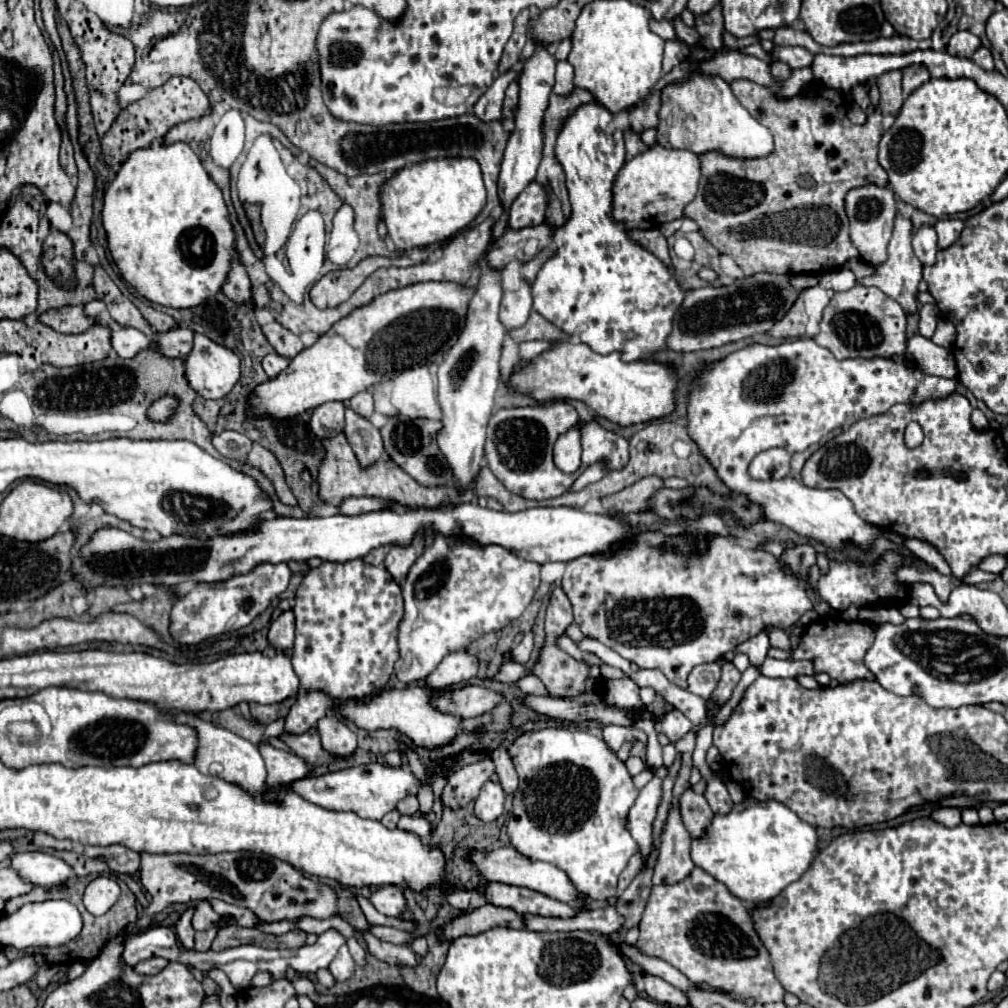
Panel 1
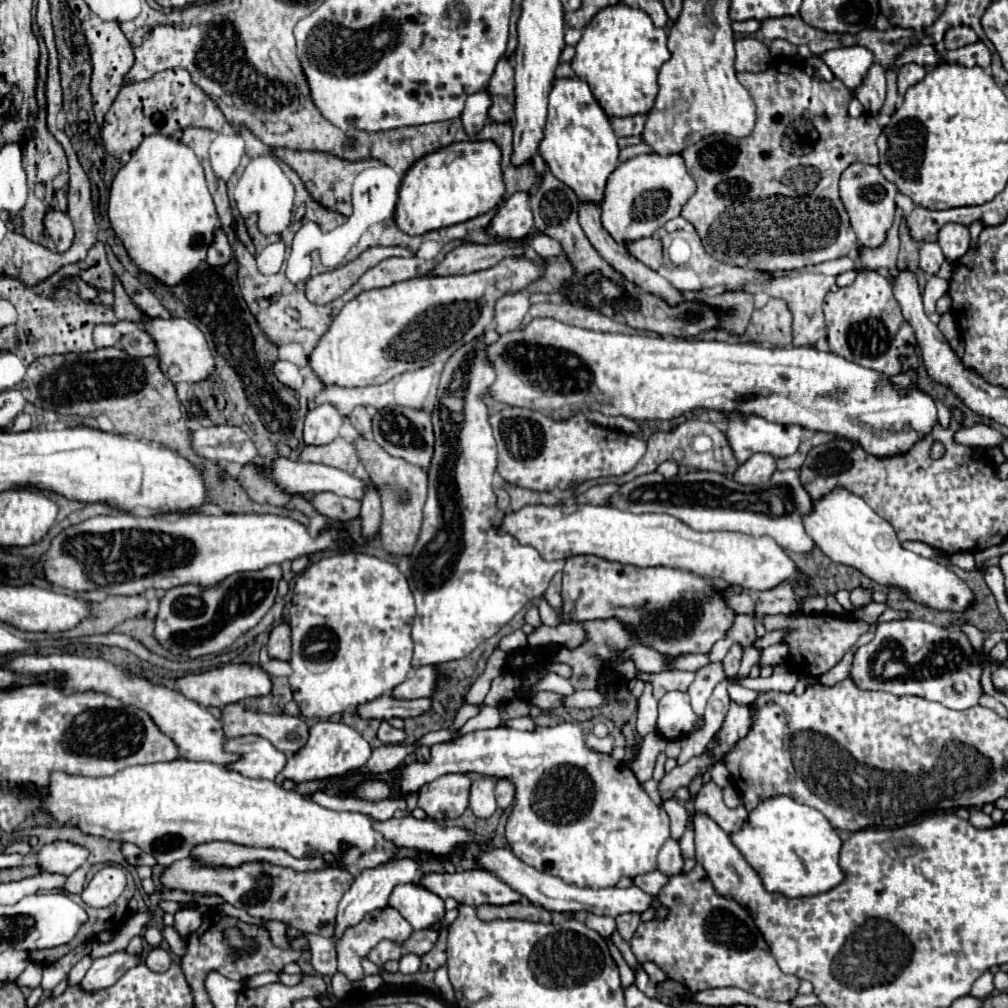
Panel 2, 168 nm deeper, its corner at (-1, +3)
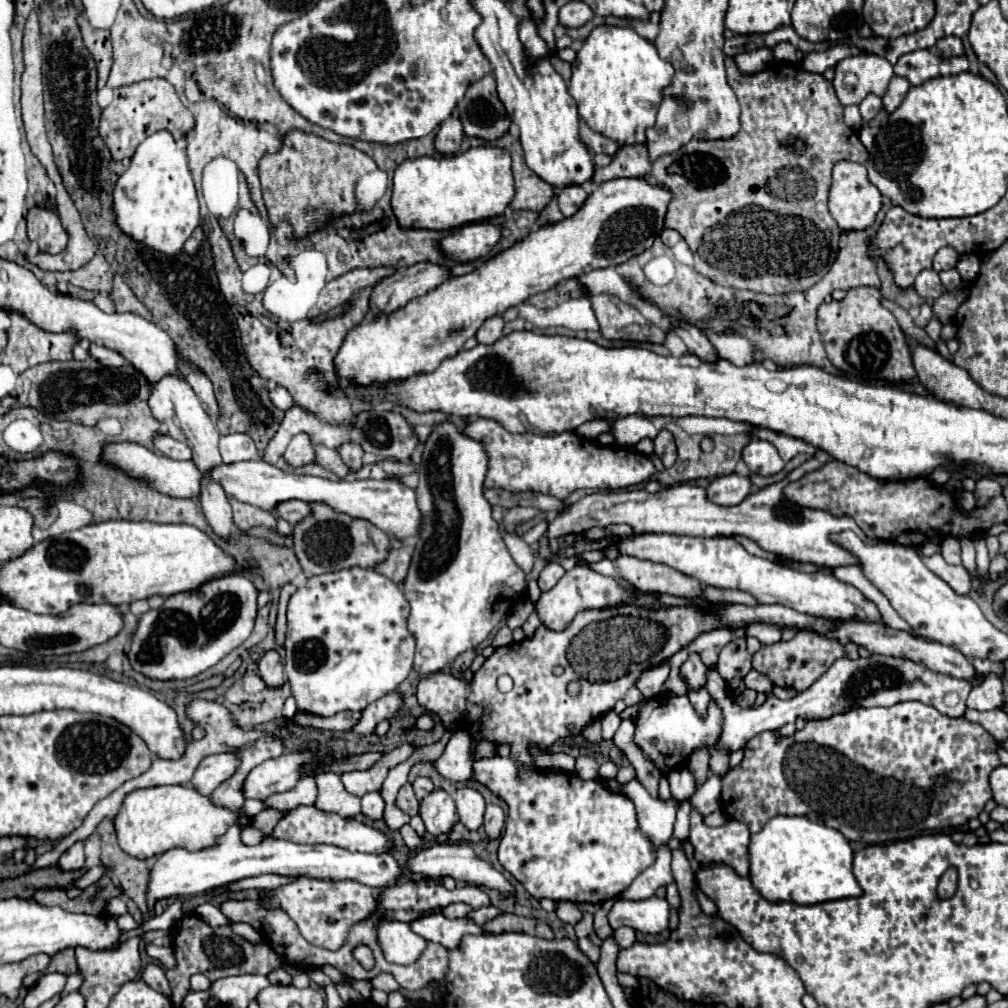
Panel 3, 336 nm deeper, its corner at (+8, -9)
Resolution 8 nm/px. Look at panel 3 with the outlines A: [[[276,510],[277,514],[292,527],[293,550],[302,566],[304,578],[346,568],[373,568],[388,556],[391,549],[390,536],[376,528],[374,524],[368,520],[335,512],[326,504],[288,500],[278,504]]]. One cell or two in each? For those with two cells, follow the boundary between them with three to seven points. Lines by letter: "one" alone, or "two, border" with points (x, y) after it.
A: two, border (310, 503), (312, 511), (293, 527)

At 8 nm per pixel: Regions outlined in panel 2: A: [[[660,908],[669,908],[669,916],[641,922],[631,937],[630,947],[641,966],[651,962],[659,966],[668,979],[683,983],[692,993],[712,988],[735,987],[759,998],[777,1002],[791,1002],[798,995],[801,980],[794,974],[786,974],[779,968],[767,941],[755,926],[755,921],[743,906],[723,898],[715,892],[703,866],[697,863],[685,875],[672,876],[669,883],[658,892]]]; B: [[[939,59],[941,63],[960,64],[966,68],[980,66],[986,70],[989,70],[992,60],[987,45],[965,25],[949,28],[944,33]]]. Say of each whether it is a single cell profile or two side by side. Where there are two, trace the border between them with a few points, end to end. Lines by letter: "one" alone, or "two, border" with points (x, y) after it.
A: one
B: two, border (979, 40), (954, 49), (942, 47)

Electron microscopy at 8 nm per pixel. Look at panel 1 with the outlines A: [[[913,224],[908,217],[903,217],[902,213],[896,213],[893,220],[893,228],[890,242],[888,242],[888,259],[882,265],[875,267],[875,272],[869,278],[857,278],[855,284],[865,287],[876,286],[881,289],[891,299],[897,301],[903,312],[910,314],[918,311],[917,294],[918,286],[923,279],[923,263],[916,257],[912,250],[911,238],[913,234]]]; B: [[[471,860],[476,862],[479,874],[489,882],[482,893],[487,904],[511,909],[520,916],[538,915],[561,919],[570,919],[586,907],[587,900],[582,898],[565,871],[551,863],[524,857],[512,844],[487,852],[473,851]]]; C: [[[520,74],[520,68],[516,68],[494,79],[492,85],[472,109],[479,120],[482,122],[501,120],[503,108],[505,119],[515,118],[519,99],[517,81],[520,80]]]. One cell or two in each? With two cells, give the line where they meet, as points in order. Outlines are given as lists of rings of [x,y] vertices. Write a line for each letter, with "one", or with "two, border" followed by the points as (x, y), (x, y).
A: one
B: two, border (489, 882), (494, 881), (525, 886), (561, 900), (577, 911)
C: two, border (516, 82), (513, 81), (505, 89), (502, 102), (503, 107)

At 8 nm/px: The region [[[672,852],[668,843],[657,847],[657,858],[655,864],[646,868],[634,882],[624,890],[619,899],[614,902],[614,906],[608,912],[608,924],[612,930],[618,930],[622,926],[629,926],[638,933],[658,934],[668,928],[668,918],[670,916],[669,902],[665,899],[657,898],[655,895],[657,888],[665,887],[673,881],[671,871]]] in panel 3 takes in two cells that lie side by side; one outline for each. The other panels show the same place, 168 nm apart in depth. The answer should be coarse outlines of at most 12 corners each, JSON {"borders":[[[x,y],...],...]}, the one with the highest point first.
{"borders":[[[668,843],[619,898],[644,900],[673,881]],[[619,898],[608,912],[612,930],[668,928],[669,902]]]}

